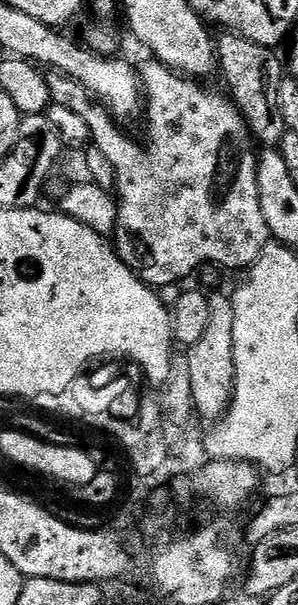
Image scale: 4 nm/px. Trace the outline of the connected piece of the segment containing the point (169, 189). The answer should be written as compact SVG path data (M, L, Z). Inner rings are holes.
M155 58L149 59L149 61L149 64L139 65L138 68L142 95L146 101L146 120L148 116L148 145L145 148L134 137L127 136L124 133L127 131L117 121L112 119L112 113L103 104L97 102L88 89L82 87L77 80L73 79L72 76L67 76L64 72L52 70L47 73L46 77L50 86L52 103L58 106L66 106L66 110L74 110L74 114L78 114L82 118L82 122L86 122L91 143L98 150L102 150L102 154L106 154L107 160L114 166L114 178L116 179L116 187L114 189L116 223L121 229L125 228L130 235L137 236L144 243L144 248L148 251L152 264L146 265L142 270L139 269L138 275L149 288L153 290L168 288L171 284L176 284L179 280L186 279L195 268L200 268L203 264L221 264L224 268L247 269L260 257L262 250L269 244L270 237L268 235L268 227L266 226L266 218L262 218L262 202L258 202L258 178L256 177L258 152L254 147L254 141L246 126L246 122L242 118L240 111L236 109L236 105L232 103L225 93L223 96L222 93L215 92L212 88L207 88L204 85L207 83L201 82L199 79L182 76L179 72L168 68Z

